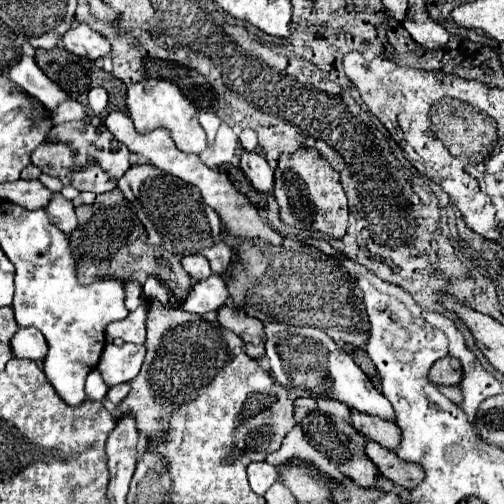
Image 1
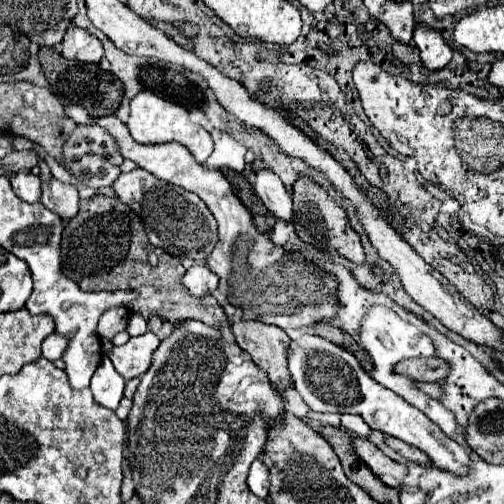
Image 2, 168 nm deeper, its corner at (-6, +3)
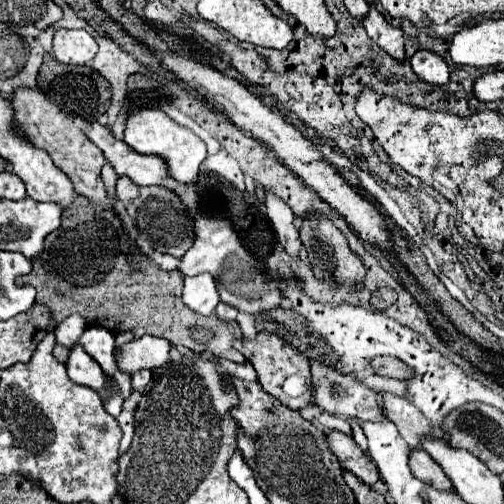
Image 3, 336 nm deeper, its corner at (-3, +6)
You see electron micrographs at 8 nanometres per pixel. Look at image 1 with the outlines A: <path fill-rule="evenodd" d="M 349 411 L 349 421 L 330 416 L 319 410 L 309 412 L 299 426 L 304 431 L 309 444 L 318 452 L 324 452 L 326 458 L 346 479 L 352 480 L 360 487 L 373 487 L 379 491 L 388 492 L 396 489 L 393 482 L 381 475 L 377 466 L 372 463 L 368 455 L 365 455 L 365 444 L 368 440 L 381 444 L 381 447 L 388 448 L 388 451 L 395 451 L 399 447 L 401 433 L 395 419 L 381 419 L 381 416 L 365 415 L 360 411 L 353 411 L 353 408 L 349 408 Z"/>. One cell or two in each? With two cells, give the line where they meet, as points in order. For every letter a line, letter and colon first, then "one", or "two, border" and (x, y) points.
A: two, border (349, 420), (351, 425), (368, 439)

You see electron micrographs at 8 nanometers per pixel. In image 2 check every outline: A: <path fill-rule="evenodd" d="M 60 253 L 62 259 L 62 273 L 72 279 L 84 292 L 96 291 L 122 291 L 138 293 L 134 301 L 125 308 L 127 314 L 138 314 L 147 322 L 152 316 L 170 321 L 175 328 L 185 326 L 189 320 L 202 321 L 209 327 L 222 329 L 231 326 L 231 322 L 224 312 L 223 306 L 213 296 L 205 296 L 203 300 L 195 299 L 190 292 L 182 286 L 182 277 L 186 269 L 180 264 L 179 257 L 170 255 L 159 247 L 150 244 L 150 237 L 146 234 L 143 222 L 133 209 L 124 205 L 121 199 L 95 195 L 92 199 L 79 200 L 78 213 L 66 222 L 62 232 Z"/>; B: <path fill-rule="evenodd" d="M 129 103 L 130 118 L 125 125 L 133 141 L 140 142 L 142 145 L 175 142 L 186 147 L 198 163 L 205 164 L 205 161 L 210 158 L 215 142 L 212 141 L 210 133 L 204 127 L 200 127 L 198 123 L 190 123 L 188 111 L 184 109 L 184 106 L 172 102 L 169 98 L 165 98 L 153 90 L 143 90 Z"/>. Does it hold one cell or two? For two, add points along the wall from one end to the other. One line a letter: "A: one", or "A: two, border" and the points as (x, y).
A: one
B: one

